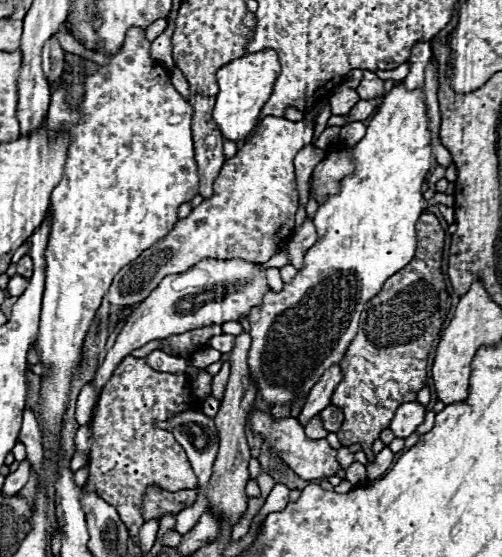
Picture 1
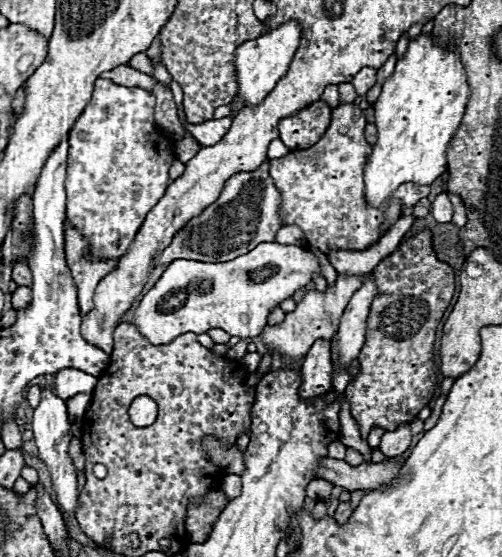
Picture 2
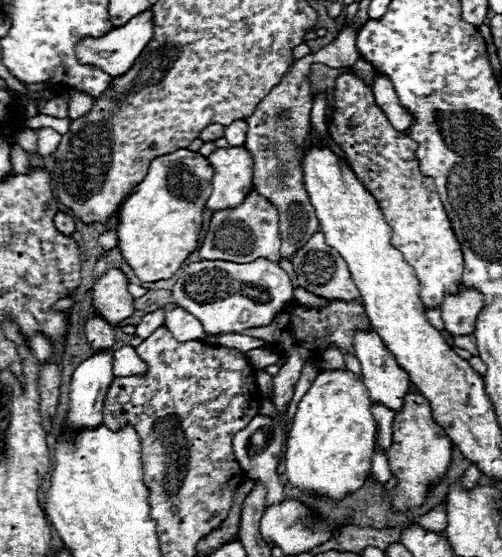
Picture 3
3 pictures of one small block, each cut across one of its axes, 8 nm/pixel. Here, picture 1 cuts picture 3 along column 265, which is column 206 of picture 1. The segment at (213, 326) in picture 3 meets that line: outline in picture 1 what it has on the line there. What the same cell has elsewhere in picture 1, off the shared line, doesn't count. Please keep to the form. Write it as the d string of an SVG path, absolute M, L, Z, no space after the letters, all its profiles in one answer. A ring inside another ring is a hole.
M206 258L182 274L170 274L162 278L158 288L154 288L154 292L150 292L150 296L132 310L130 318L126 320L116 338L116 344L100 364L92 384L102 388L110 380L114 368L122 362L122 358L152 340L164 340L172 334L190 332L210 324L240 322L242 316L250 314L250 308L262 304L262 296L268 290L270 286L266 282L264 266L234 258Z

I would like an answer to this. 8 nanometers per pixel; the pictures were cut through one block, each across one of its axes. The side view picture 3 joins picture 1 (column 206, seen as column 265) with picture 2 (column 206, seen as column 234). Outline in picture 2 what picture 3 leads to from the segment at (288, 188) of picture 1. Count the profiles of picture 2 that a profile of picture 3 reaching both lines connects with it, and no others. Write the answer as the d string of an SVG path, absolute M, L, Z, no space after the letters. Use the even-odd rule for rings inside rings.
M270 158L254 172L238 172L230 176L220 192L220 198L194 216L172 242L154 256L154 268L170 264L172 260L234 260L242 252L250 252L260 242L274 242L276 232L284 226L280 218L282 196L270 176Z

